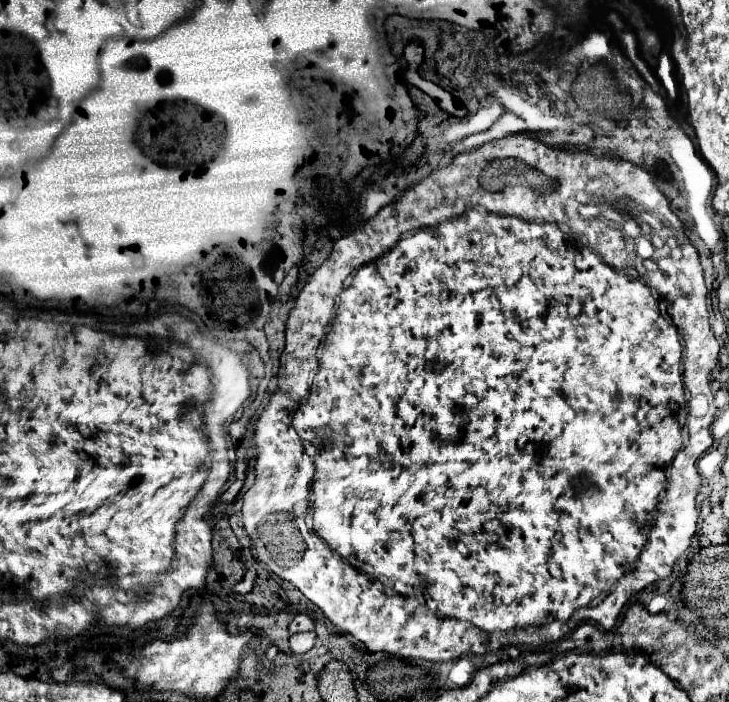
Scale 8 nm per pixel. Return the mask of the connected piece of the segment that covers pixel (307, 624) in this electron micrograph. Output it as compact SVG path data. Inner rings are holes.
M297 614L289 624L289 634L299 634L307 630L315 630L315 622L307 614Z

